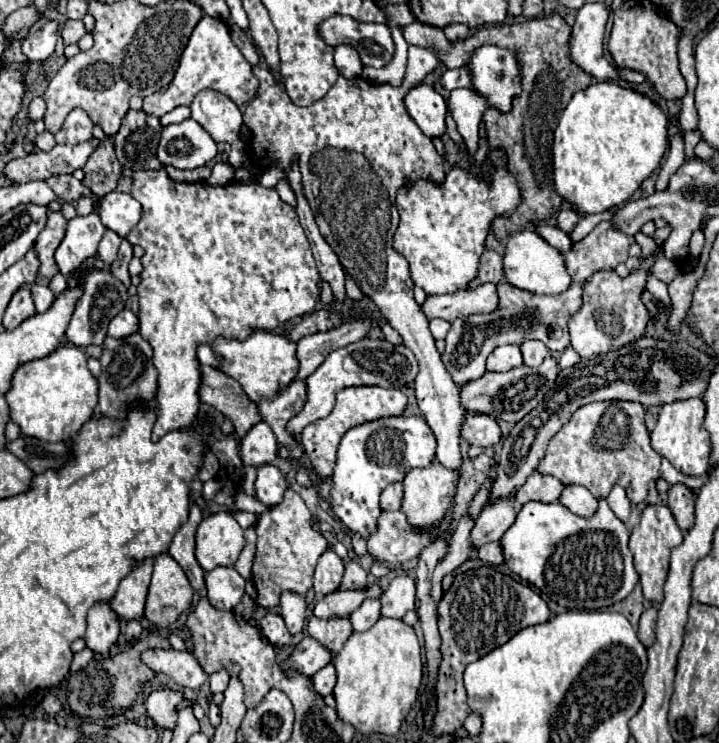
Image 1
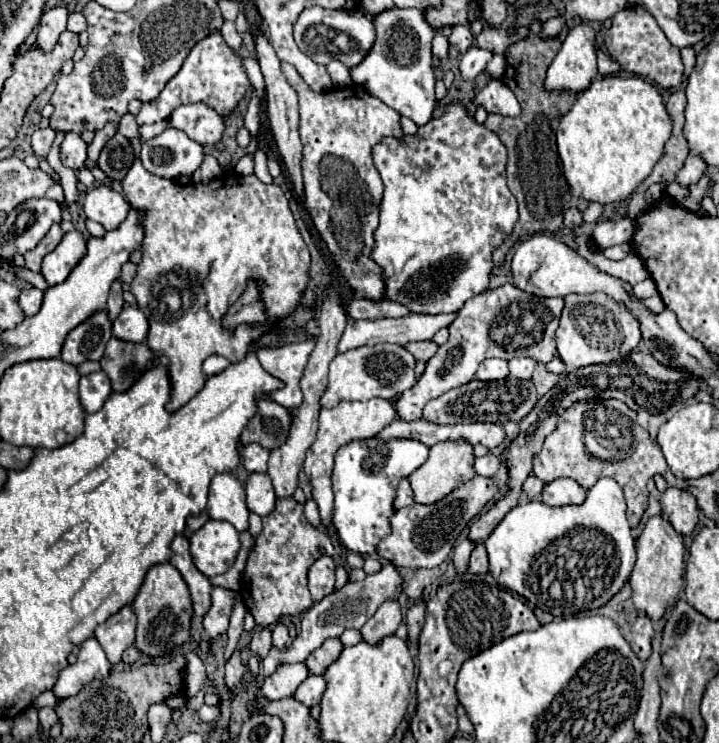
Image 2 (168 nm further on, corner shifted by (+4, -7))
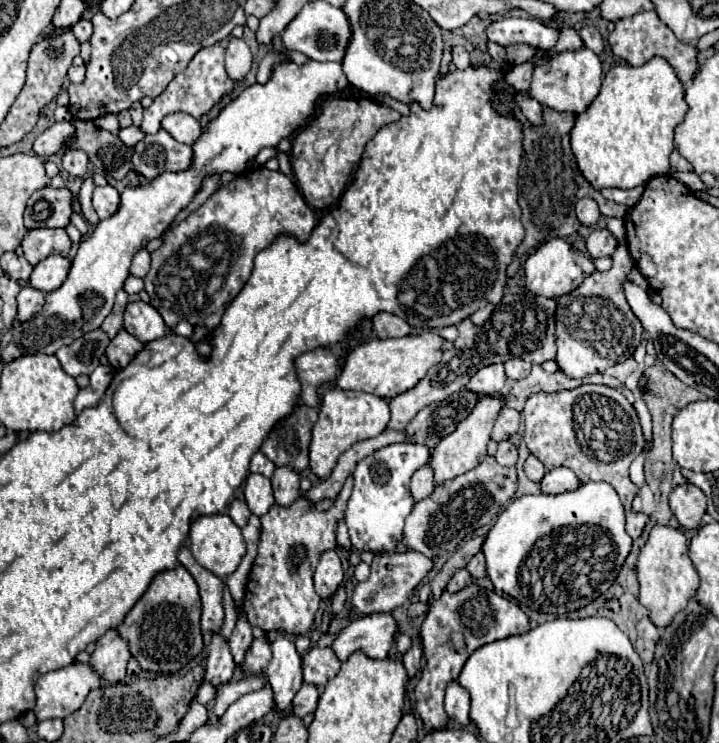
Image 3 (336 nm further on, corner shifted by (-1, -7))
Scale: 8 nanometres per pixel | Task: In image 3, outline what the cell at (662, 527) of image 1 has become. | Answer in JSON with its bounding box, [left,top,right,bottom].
[638,525,698,629]

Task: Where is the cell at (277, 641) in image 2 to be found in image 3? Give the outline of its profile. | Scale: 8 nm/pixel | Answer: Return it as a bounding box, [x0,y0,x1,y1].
[266,635,302,711]

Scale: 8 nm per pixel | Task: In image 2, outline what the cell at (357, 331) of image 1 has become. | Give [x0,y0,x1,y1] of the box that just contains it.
[339,313,457,353]

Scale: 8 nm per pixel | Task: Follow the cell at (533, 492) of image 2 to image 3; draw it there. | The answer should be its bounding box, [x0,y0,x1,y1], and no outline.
[524,455,546,483]

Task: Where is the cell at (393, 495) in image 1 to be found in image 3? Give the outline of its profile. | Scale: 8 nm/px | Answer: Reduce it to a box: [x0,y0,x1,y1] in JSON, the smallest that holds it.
[410,465,434,501]

